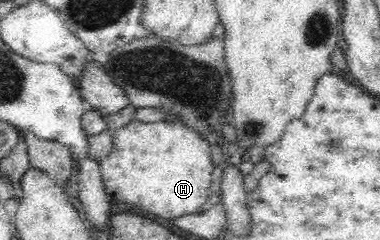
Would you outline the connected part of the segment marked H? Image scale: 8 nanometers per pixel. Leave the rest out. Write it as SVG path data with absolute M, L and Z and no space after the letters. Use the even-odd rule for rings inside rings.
M131 121L113 133L112 143L109 156L100 162L103 188L110 200L125 203L135 212L149 212L165 220L174 221L195 213L210 198L211 174L215 167L209 152L210 144L185 125L179 125L177 122L140 124L138 121Z

